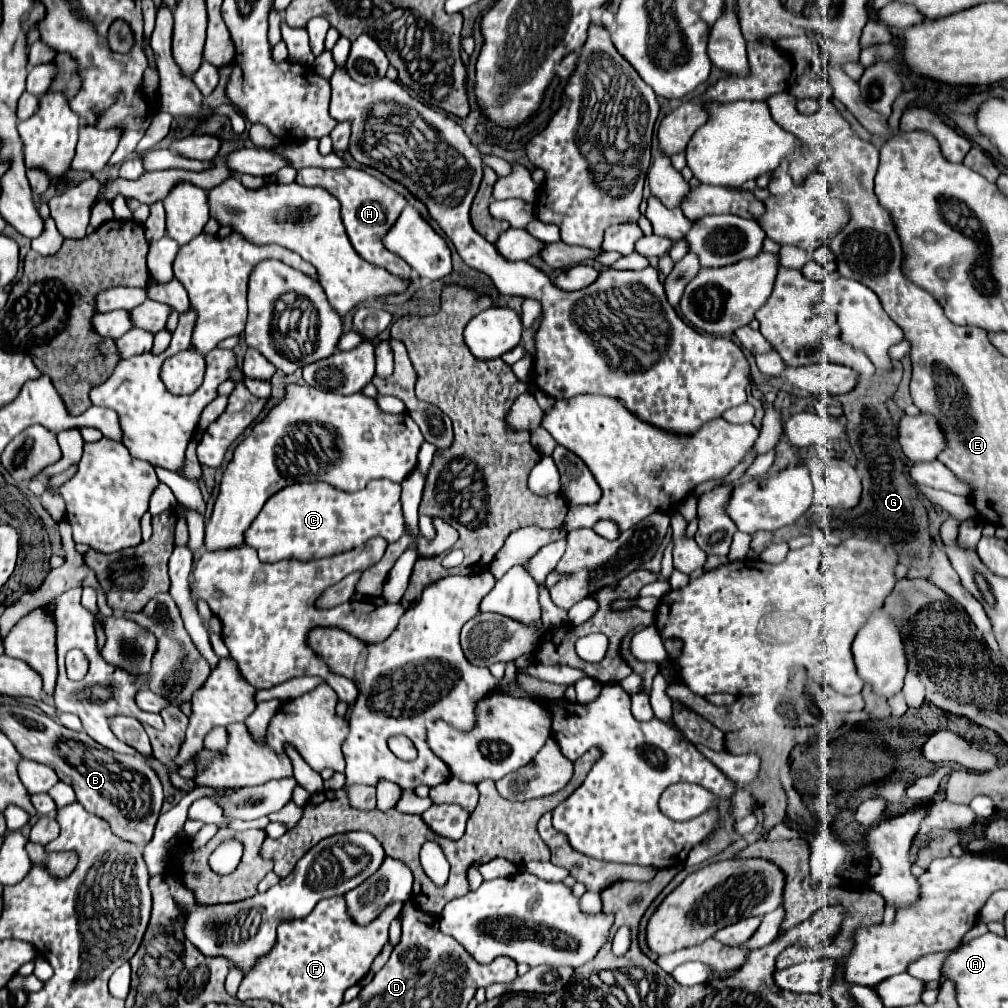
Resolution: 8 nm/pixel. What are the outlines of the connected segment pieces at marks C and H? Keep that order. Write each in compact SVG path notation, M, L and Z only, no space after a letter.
M370 480L364 490L346 494L324 482L294 484L268 498L256 520L244 532L244 542L256 548L262 562L300 560L310 562L342 554L362 546L368 538L380 536L396 542L404 534L402 506L398 502L400 484L390 480Z
M302 168L298 172L296 182L302 184L302 186L322 186L332 196L336 196L340 200L340 204L342 204L342 222L346 226L348 238L350 238L354 250L364 260L368 260L376 266L382 266L382 268L390 270L396 276L404 276L404 278L410 276L410 266L406 266L406 262L402 262L402 258L398 258L396 254L390 254L382 246L382 234L386 234L386 230L396 222L398 214L406 206L404 196L396 194L392 188L388 188L386 184L376 180L374 176L370 176L362 170L354 170L354 168L338 168L338 170Z

